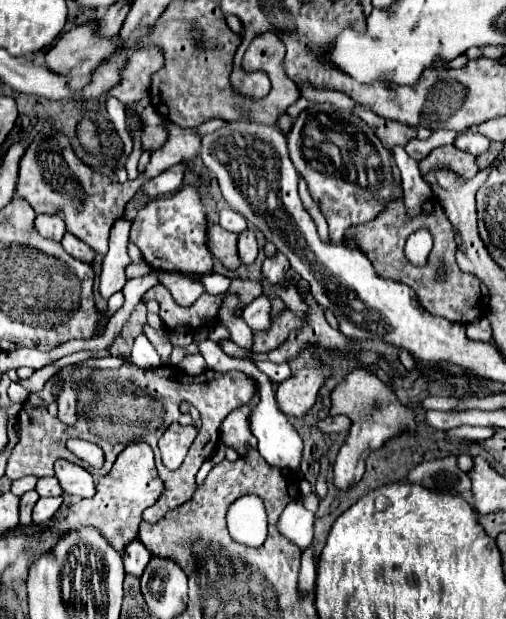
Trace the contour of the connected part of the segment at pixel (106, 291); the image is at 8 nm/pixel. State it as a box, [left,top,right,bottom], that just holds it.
[100,218,130,300]

